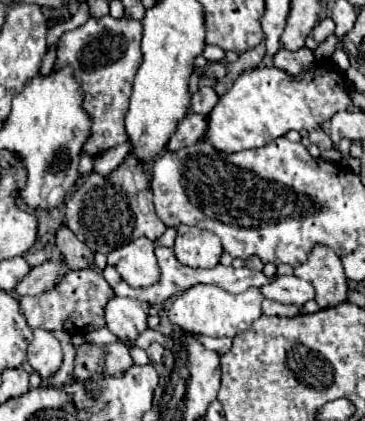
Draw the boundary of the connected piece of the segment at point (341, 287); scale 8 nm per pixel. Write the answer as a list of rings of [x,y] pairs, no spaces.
[[[313,247],[309,261],[297,267],[295,275],[315,287],[315,301],[321,309],[347,301],[347,277],[341,259],[331,251],[331,247]]]

